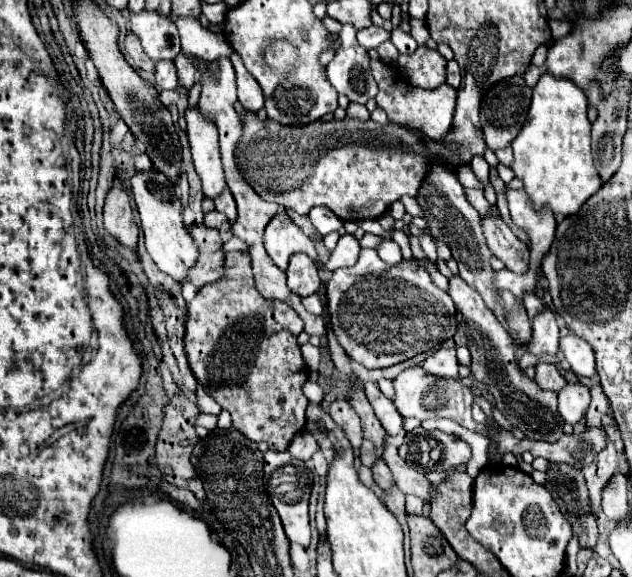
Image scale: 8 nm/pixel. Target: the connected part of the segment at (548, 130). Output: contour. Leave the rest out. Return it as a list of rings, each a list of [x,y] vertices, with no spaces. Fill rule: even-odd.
[[[544,73],[534,85],[526,123],[512,143],[514,163],[510,167],[524,181],[524,191],[530,195],[530,201],[536,209],[550,205],[560,219],[574,215],[602,187],[590,151],[592,125],[586,117],[586,107],[588,101],[580,87],[568,79]]]

